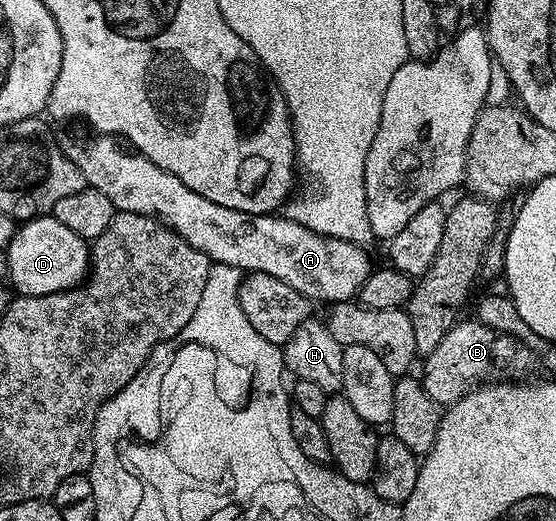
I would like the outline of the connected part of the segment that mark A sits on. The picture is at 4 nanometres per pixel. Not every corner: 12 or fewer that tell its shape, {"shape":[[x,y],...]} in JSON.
{"shape":[[112,135],[67,148],[118,212],[310,302],[352,301],[362,245],[195,194]]}

